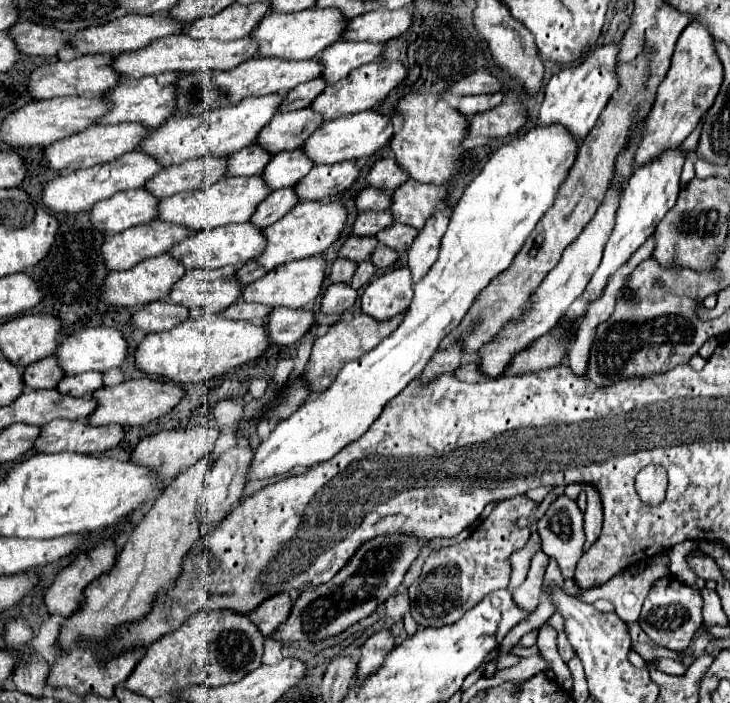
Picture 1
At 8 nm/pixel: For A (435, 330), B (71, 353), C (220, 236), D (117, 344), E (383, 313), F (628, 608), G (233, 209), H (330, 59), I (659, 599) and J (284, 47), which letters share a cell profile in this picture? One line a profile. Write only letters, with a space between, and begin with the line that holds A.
A
B D
C
E
F
G
H
I
J

